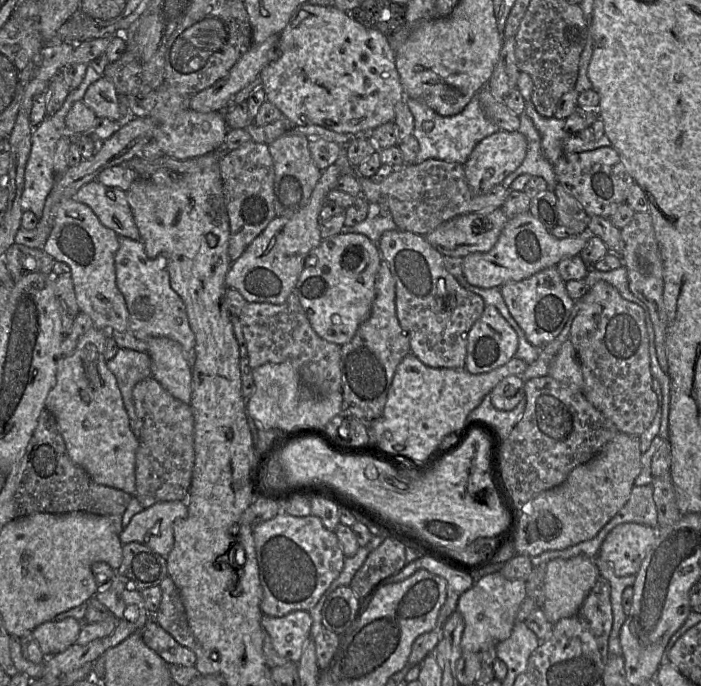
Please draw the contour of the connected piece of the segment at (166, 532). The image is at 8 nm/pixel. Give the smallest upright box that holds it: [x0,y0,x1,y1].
[119,501,187,557]

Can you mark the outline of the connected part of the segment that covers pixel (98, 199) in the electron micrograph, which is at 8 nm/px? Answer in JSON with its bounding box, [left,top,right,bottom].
[73,180,142,240]

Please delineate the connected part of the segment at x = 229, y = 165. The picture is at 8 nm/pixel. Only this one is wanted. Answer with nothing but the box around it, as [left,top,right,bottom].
[219,141,277,262]

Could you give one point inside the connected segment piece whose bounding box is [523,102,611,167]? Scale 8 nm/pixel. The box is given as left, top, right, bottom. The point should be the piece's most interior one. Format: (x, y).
(555, 141)

